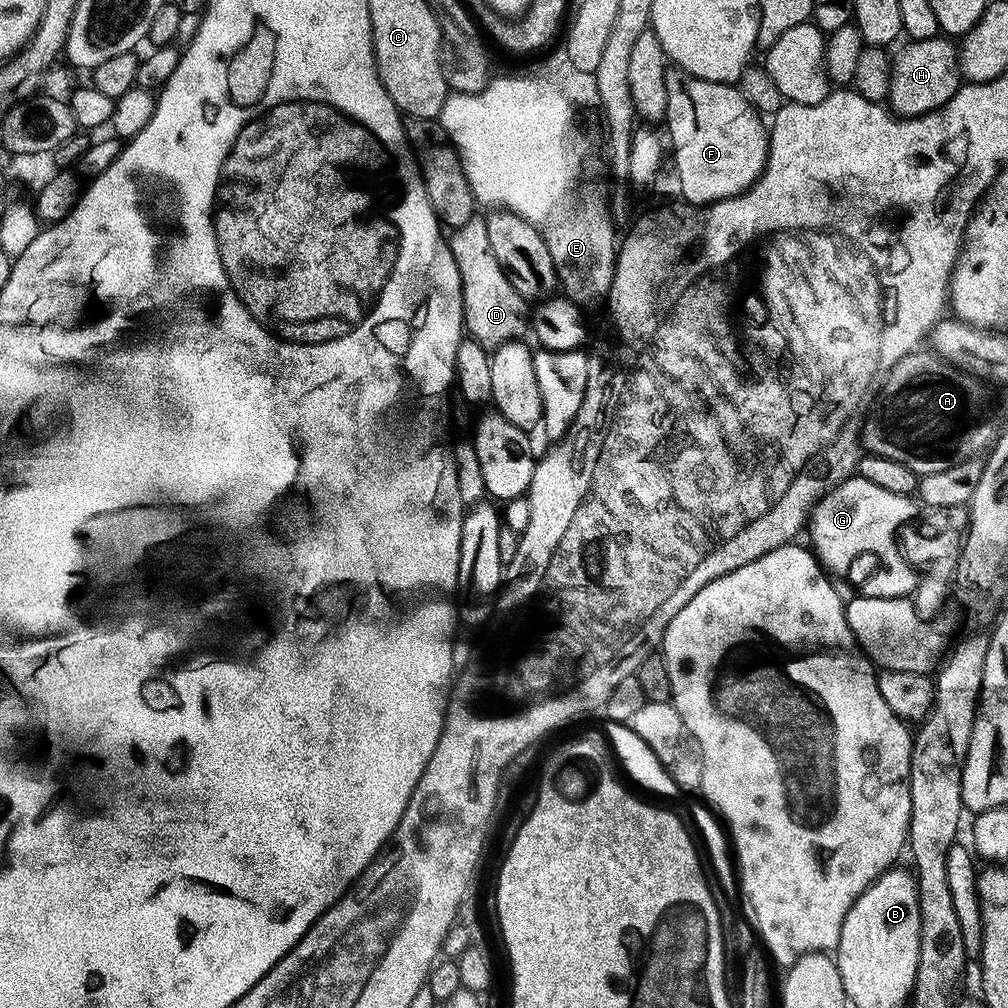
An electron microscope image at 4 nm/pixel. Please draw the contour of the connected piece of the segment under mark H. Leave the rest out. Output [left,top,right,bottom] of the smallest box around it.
[887,35,962,116]

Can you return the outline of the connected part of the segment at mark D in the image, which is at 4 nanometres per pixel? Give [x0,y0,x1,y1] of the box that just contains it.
[450,215,530,350]

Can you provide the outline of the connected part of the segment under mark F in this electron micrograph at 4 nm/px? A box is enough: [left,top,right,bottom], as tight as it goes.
[666,67,769,204]

